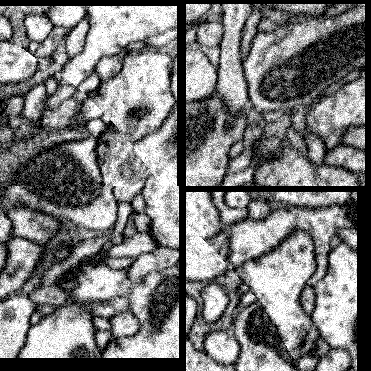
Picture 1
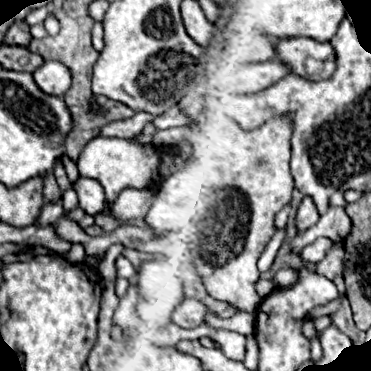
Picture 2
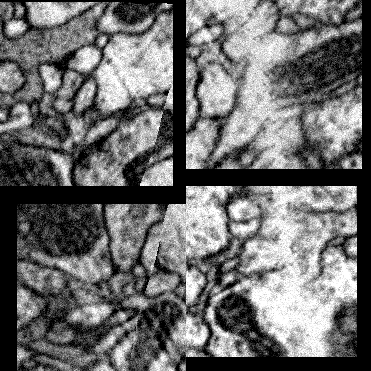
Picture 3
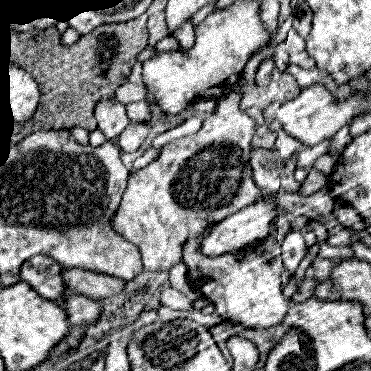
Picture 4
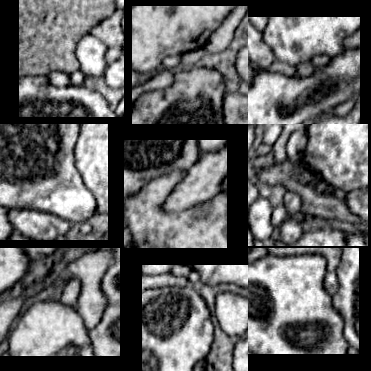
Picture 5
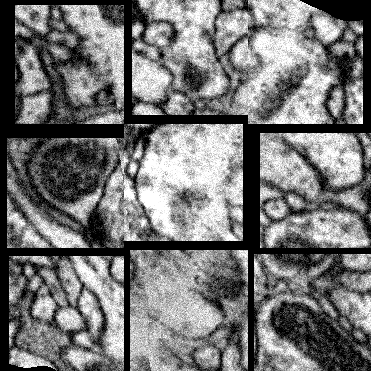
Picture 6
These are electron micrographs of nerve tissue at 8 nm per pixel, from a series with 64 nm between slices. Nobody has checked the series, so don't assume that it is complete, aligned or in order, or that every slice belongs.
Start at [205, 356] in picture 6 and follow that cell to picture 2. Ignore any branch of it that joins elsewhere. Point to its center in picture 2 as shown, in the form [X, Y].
[190, 312]

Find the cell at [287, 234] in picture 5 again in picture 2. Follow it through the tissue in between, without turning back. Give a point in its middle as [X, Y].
[51, 191]

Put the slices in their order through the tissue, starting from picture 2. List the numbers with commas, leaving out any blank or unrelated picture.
2, 4, 5, 3, 1, 6

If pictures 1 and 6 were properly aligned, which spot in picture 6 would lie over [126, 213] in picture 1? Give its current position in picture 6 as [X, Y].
[125, 150]

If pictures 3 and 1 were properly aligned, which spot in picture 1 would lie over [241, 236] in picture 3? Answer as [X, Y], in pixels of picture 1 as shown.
[236, 225]

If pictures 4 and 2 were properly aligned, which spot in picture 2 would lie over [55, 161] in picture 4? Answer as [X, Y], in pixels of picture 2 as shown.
[365, 160]

